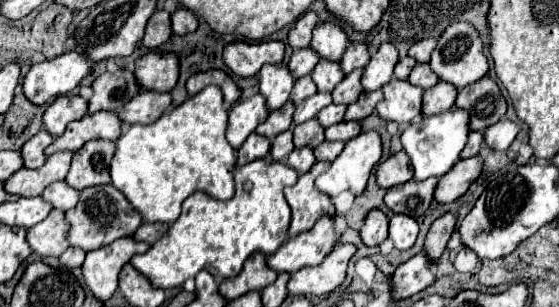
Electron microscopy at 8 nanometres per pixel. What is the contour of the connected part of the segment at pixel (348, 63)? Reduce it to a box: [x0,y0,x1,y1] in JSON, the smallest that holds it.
[341,42,371,74]

